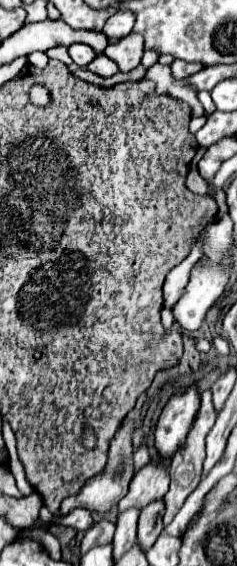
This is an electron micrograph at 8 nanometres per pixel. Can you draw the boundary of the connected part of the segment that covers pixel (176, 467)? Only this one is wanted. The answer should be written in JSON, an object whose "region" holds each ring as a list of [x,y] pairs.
{"region":[[[203,390],[203,392],[201,392],[201,408],[199,408],[199,412],[197,412],[197,416],[195,416],[195,420],[193,420],[193,424],[191,424],[191,428],[189,428],[189,434],[187,434],[185,442],[181,444],[181,448],[173,454],[173,458],[171,458],[171,462],[169,462],[171,488],[169,488],[169,492],[165,494],[165,504],[167,504],[167,508],[165,508],[165,518],[163,518],[165,526],[173,520],[173,516],[177,514],[177,510],[183,506],[185,498],[197,488],[197,484],[199,484],[199,480],[201,480],[201,468],[203,468],[203,460],[205,460],[205,436],[209,434],[209,430],[213,428],[215,418],[217,418],[217,412],[215,412],[215,408],[213,408],[211,402],[213,402],[213,400],[211,400],[211,390]]]}

